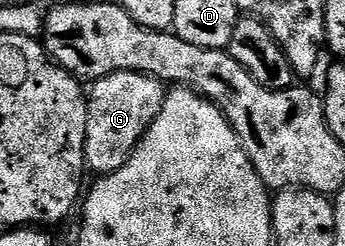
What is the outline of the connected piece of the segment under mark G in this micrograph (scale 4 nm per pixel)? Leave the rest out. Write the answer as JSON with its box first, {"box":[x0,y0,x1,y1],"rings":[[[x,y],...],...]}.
{"box":[85,72,166,177],"rings":[[[116,72],[92,81],[87,92],[89,121],[85,139],[85,162],[90,173],[97,172],[98,177],[110,176],[129,161],[143,134],[159,114],[166,91],[162,81],[143,72]]]}

